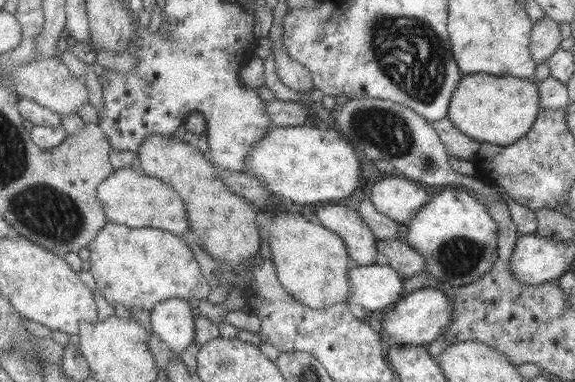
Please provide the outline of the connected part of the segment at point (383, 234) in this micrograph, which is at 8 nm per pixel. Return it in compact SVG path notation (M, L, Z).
M365 197L364 200L361 200L358 209L355 210L364 218L369 229L378 240L403 240L403 227L388 216L381 214L370 198Z

